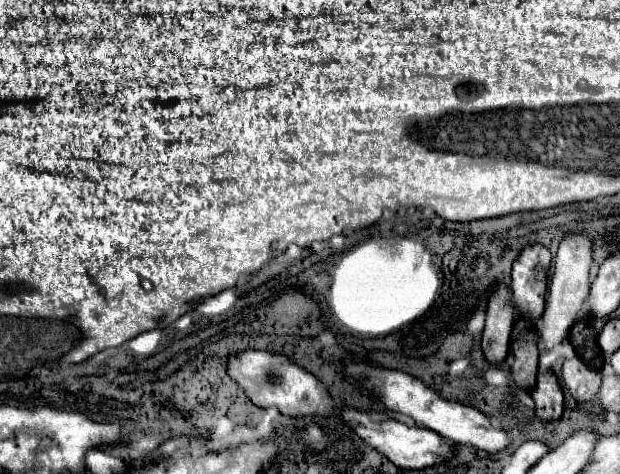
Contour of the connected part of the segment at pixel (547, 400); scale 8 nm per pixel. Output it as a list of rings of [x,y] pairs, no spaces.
[[[554,373],[538,375],[538,383],[536,383],[534,391],[530,391],[530,395],[536,403],[536,417],[542,423],[550,423],[550,421],[556,421],[562,417],[564,397],[562,397],[562,389],[560,389]]]

